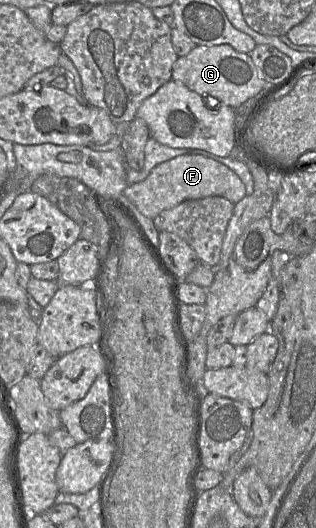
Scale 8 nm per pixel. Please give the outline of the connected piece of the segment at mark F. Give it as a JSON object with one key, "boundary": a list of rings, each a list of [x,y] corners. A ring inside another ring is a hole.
{"boundary":[[[180,155],[155,166],[141,182],[128,185],[123,195],[147,218],[154,219],[163,210],[187,200],[223,197],[236,204],[246,196],[245,185],[230,168],[201,155]]]}

